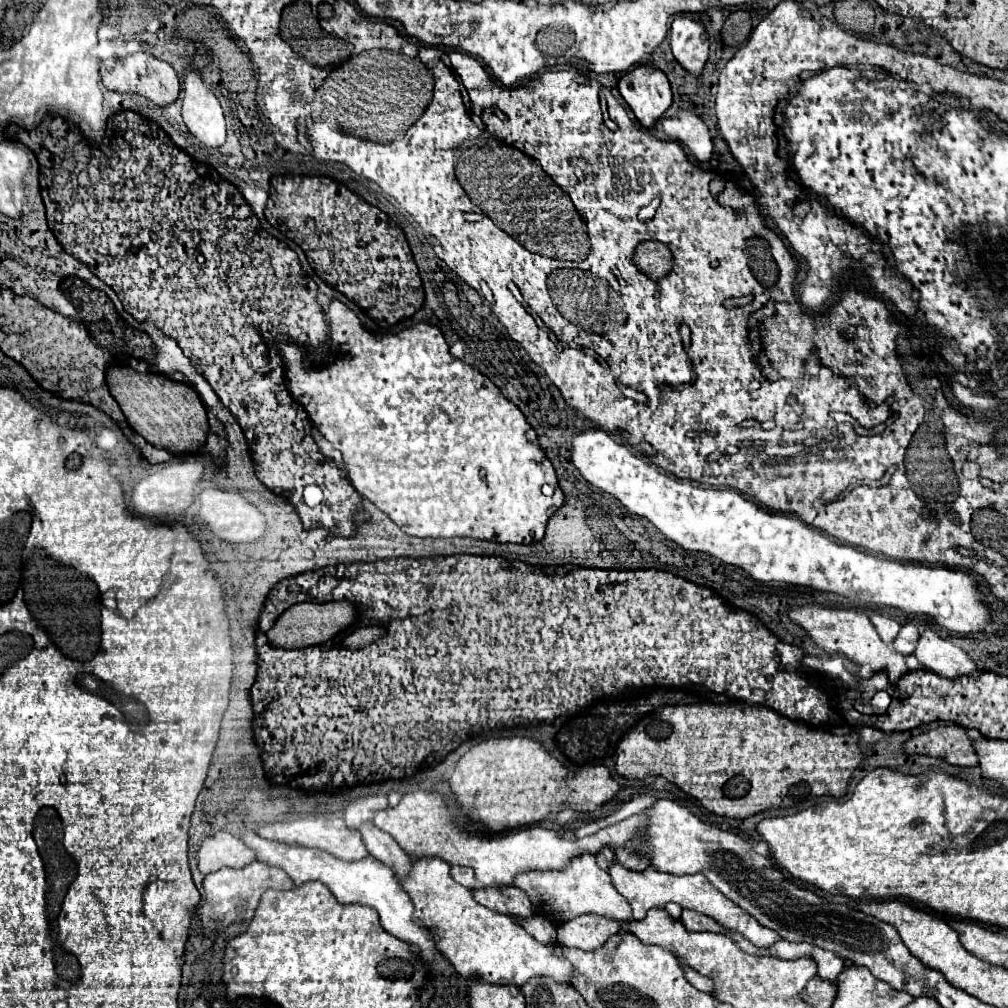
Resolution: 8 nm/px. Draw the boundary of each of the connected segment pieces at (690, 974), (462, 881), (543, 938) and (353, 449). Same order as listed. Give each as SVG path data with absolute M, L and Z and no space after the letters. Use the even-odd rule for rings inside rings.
M679 959L679 963L683 965L683 969L685 969L685 977L699 989L699 991L707 991L707 993L713 993L713 981L711 979L705 979L703 975L699 975L697 971L693 971L691 967L687 967L681 959Z
M451 867L451 875L459 885L469 887L469 889L473 887L473 869L469 869L469 867Z
M513 917L517 923L523 925L523 929L533 935L537 941L541 943L553 943L555 941L555 925L543 917L527 917L527 919L521 919L521 917Z
M331 299L327 305L323 305L325 319L329 325L329 349L309 353L297 343L291 341L279 341L277 349L283 355L285 363L285 377L289 383L289 393L301 407L307 411L311 425L327 439L331 445L343 453L343 467L349 473L351 485L357 489L359 495L369 499L373 505L377 505L385 515L391 517L391 521L403 529L407 535L413 537L473 537L473 539L487 539L487 541L499 541L499 543L531 543L539 541L545 535L547 519L563 505L563 493L557 485L557 477L553 471L553 465L545 459L543 451L539 449L539 439L533 431L533 427L525 421L523 413L503 397L503 393L479 371L475 371L465 361L455 361L449 353L449 345L443 337L443 333L429 323L417 323L413 327L407 327L399 333L389 335L373 335L361 327L361 319L341 301ZM333 355L331 361L321 361L321 357ZM549 483L555 487L553 497L545 497L541 493L541 487Z

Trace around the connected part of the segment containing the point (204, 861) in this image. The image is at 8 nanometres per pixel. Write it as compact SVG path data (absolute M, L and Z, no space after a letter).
M217 831L215 835L207 837L197 851L197 865L203 875L215 873L223 867L245 867L255 859L253 851L241 843L235 835L227 831Z

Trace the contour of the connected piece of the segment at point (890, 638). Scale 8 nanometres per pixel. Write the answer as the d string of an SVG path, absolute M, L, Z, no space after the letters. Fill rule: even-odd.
M871 613L871 623L875 625L879 637L881 637L885 643L893 643L895 637L897 637L897 633L899 633L899 629L901 629L901 625L899 625L895 619L885 617L885 615L881 615L881 613Z

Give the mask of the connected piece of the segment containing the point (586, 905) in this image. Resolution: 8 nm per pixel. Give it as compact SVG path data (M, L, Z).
M587 851L585 855L577 855L577 859L573 859L565 871L523 871L517 875L515 887L525 891L533 903L537 897L537 909L559 921L585 913L595 913L617 921L631 921L629 903L615 891L609 873L597 867L595 855L589 855Z

